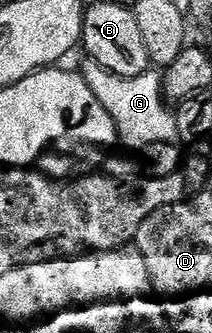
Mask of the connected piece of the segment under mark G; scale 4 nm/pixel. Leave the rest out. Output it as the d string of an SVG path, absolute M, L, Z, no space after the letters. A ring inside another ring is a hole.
M86 59L84 63L85 65L80 65L80 74L87 82L87 86L91 86L91 94L99 98L103 110L111 114L111 122L115 122L118 141L126 149L143 150L160 140L177 140L174 109L170 101L165 99L165 88L161 84L161 76L156 71L150 70L144 76L135 78L123 78L111 74L111 70L99 66L93 60Z

